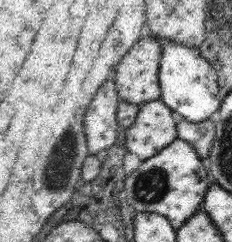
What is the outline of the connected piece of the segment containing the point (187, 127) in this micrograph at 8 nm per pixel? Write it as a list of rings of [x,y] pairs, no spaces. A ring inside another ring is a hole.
[[[210,118],[195,123],[180,119],[177,124],[178,139],[189,142],[200,158],[209,156],[215,139],[215,121]]]

